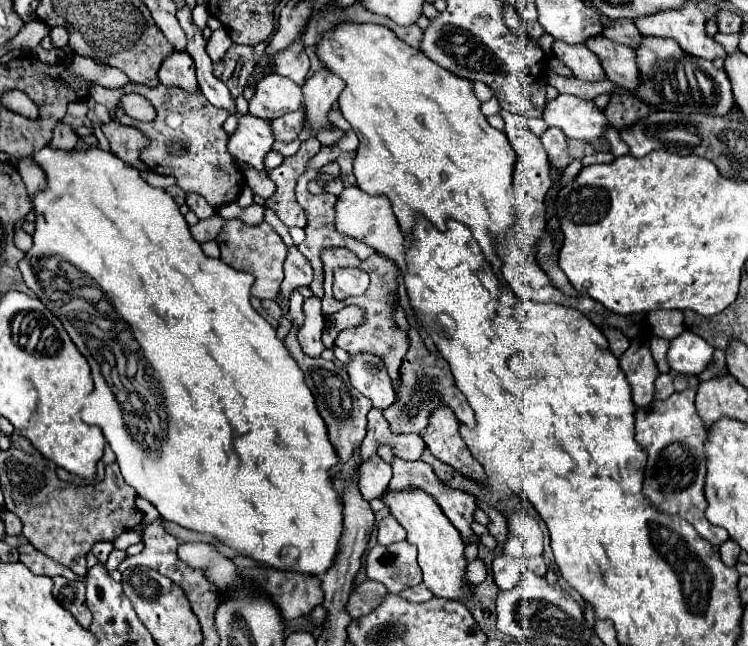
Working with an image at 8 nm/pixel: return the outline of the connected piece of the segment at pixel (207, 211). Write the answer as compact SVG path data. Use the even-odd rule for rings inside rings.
M187 194L187 206L189 206L189 210L193 210L195 214L197 214L197 218L201 218L201 220L205 220L205 218L211 218L213 214L215 214L215 208L211 208L205 200L203 200L203 196L199 196L199 194Z

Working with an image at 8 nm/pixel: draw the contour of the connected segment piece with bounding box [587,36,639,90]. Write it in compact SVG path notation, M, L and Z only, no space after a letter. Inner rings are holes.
M605 36L587 40L587 48L597 54L609 80L629 90L639 88L639 70L635 64L635 50L623 44L615 44Z

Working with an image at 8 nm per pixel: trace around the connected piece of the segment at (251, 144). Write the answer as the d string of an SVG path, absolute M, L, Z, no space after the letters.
M243 116L239 120L237 132L229 136L227 150L231 152L233 160L247 162L257 170L263 170L263 158L273 144L273 130L269 120Z

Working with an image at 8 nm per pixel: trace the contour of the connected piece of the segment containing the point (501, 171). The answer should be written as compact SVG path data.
M339 24L321 38L317 54L325 68L345 80L339 108L361 140L353 164L357 188L371 196L385 196L407 238L411 238L419 214L439 230L445 230L445 220L455 218L473 232L483 256L499 272L501 258L495 246L515 234L515 198L511 188L515 152L507 136L489 126L481 114L481 102L473 92L473 82L453 76L381 24Z

